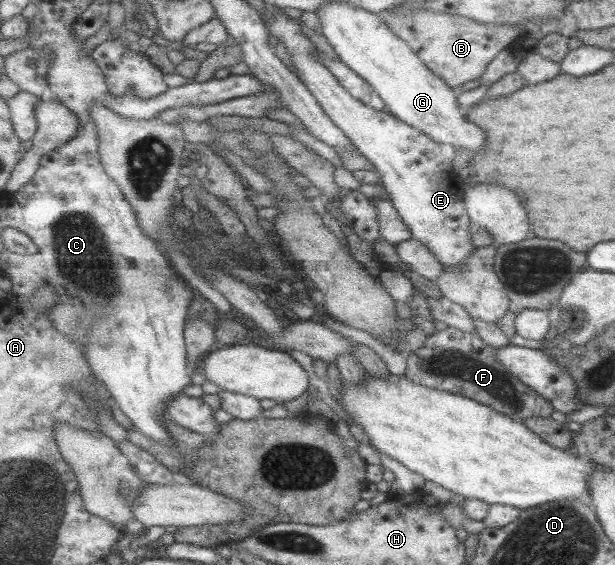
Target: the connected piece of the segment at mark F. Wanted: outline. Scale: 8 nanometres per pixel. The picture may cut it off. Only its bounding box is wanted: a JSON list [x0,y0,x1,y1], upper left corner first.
[406,326,554,421]

